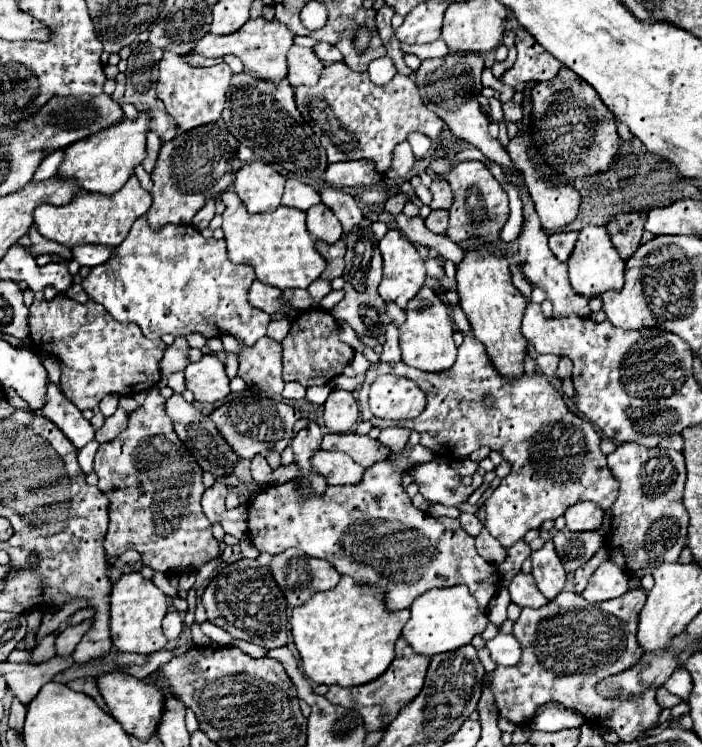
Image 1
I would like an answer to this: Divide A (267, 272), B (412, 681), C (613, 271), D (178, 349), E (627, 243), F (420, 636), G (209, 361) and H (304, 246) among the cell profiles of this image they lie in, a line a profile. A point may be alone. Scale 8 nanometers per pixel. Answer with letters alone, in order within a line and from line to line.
A H
B
C
D
E
F
G

